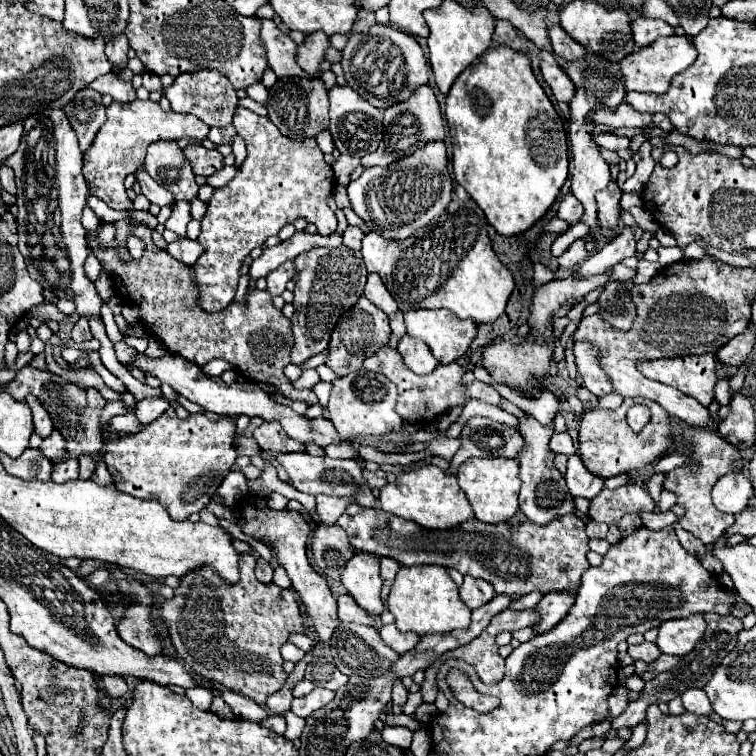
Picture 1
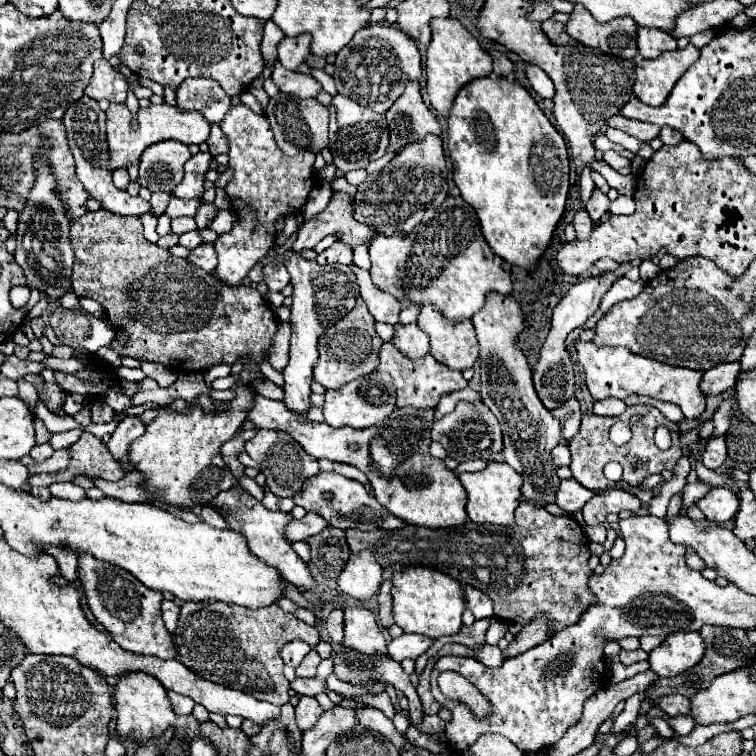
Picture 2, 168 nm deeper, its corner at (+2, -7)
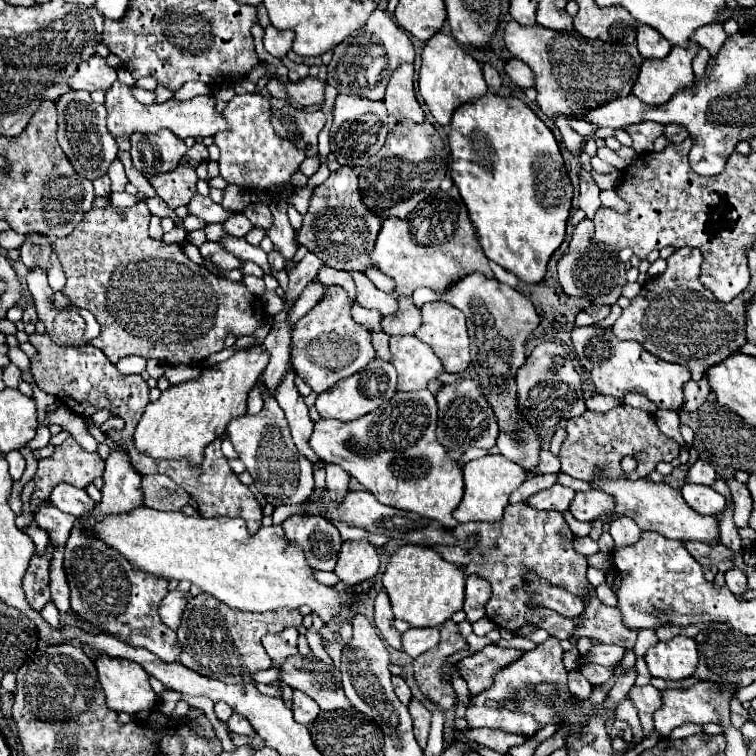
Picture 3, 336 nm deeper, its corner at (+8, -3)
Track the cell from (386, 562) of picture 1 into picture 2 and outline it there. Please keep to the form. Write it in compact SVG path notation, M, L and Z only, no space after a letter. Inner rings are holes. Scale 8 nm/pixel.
M383 581L379 589L379 621L383 627L393 625L391 617L391 581Z

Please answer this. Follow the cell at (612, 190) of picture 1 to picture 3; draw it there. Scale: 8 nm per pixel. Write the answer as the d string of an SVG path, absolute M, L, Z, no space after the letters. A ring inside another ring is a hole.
M579 171L579 207L587 213L589 219L593 219L595 211L601 207L601 201L599 201L599 187L597 183L593 181L591 173L587 171Z

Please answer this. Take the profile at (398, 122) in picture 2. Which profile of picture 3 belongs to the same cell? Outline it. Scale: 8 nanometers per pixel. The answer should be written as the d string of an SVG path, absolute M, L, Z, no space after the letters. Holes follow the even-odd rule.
M413 63L399 65L391 73L383 101L387 105L389 115L393 115L397 121L413 119L415 123L423 123L425 113L417 103L413 91Z

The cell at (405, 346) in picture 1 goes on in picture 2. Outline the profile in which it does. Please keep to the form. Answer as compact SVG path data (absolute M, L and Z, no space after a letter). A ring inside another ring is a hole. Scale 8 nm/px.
M415 323L395 325L395 337L391 343L413 361L423 359L429 353L429 337Z

